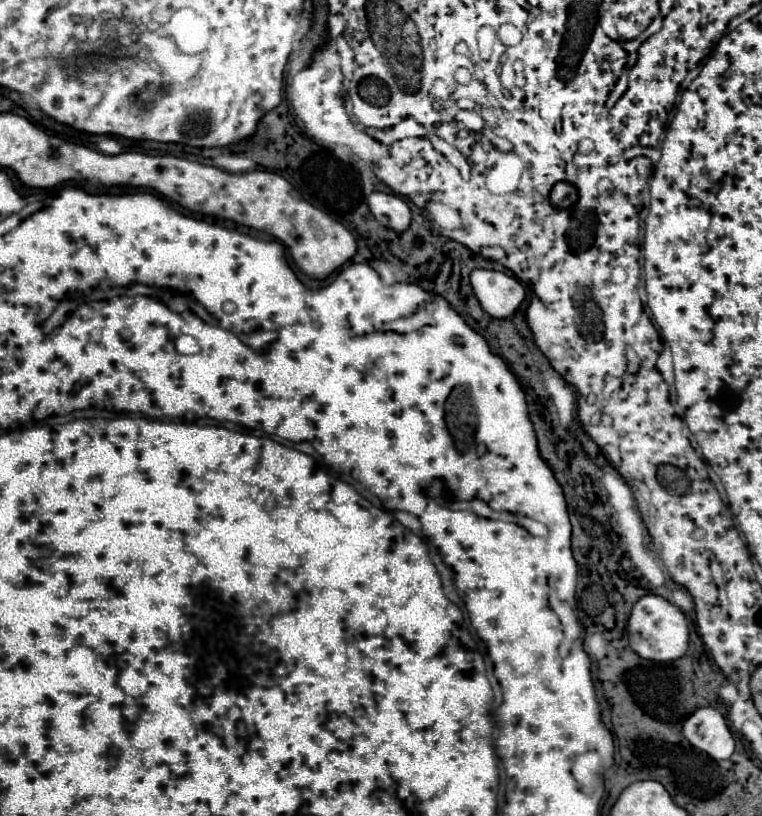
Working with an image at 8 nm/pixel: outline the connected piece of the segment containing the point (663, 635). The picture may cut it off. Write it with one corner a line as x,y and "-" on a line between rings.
647,594
639,598
629,616
629,644
631,648
647,660
671,662
681,658
689,648
689,626
685,614
661,596

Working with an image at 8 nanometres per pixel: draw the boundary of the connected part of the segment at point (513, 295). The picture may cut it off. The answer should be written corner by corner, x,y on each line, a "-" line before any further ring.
477,268
469,274
469,280
481,308
491,318
509,318
525,298
521,282
505,272

